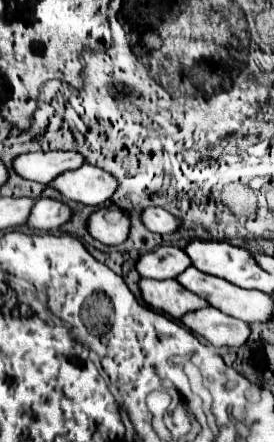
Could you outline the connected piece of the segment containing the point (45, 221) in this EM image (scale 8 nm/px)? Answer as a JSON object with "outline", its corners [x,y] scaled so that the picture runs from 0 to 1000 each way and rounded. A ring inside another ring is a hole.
{"outline":[[[146,446],[131,455],[131,464],[117,468],[102,514],[153,518],[153,523],[212,523],[212,514],[248,505],[263,495],[263,486],[270,486],[270,477],[234,455]]]}

